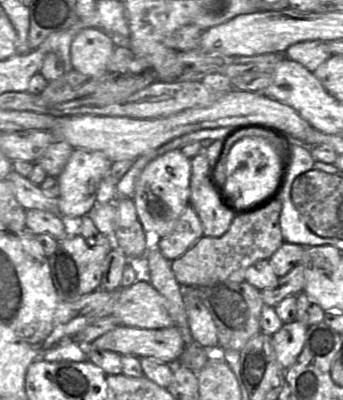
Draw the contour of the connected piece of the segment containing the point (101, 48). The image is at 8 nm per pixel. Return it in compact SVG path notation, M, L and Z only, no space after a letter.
M86 28L71 42L70 57L73 69L91 77L101 77L108 72L107 66L114 51L114 41L110 35L97 28Z

